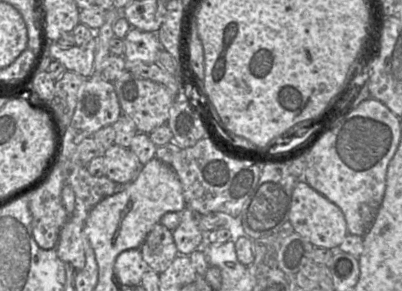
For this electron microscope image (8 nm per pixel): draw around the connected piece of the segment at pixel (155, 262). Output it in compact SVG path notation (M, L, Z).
M158 223L139 247L143 260L157 273L165 271L179 254L173 233Z

